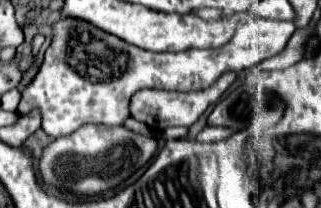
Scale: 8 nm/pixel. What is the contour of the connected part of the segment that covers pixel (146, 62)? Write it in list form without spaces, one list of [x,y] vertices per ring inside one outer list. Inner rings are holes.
[[[61,18],[57,24],[53,24],[53,42],[45,52],[39,72],[29,86],[21,90],[17,112],[23,116],[31,110],[39,110],[41,128],[53,138],[67,136],[83,124],[119,126],[129,118],[129,100],[135,92],[143,88],[173,92],[195,92],[209,88],[225,72],[241,72],[267,60],[269,56],[279,54],[293,32],[293,22],[249,18],[237,28],[231,42],[221,48],[157,54],[131,46],[117,36],[109,36],[83,20]],[[73,38],[77,38],[77,54],[71,52]]]

